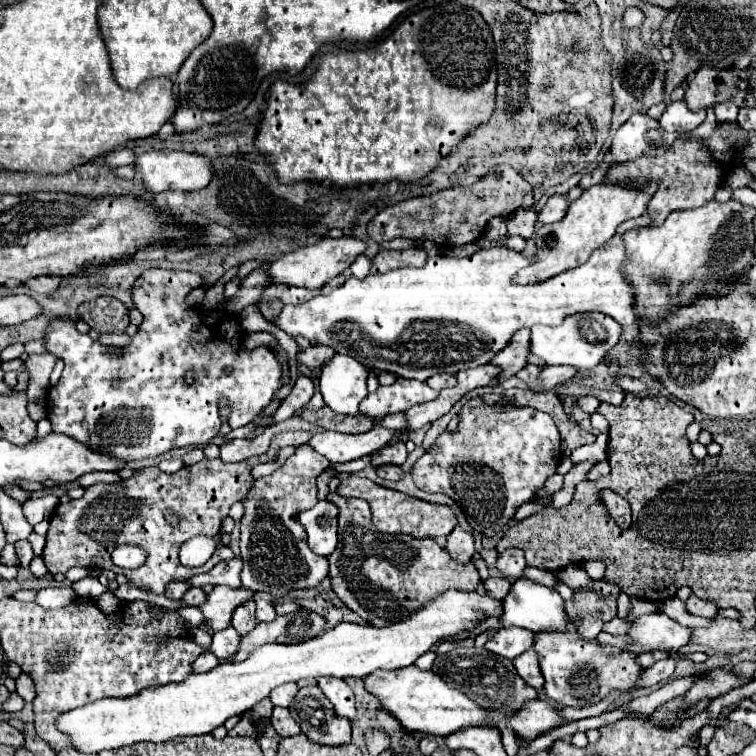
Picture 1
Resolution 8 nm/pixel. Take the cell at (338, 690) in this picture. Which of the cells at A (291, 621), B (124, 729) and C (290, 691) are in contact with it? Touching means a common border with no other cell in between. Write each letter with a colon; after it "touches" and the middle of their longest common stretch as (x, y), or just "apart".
A: apart
B: touches (330, 675)
C: apart

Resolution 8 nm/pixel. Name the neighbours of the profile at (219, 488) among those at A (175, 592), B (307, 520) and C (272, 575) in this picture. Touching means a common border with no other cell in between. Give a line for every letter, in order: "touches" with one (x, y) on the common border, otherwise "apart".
A: touches (172, 581)
B: apart
C: touches (249, 490)

